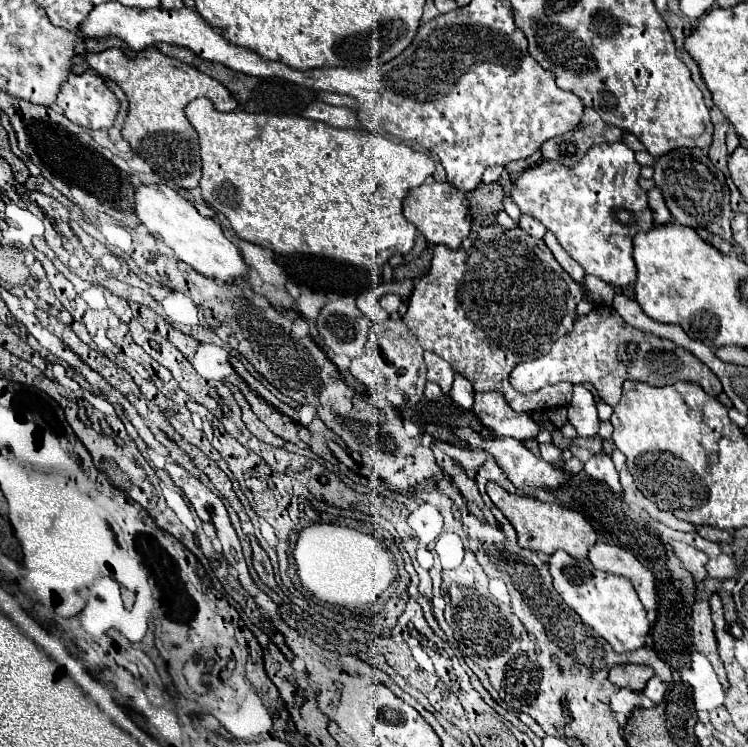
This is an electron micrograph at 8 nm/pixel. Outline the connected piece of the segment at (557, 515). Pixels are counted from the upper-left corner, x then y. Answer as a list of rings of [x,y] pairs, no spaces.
[[[487,484],[487,494],[493,500],[493,504],[505,514],[505,518],[511,522],[511,526],[517,530],[519,546],[529,548],[533,552],[553,554],[555,550],[565,550],[577,560],[587,560],[589,548],[593,548],[593,542],[597,538],[593,526],[575,510],[563,508],[559,504],[541,502],[535,498],[527,498],[521,494],[509,494],[497,484]]]

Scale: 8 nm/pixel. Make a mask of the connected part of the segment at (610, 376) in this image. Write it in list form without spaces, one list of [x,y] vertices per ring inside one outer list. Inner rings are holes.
[[[595,306],[595,310],[587,316],[579,316],[573,330],[559,338],[545,356],[531,362],[521,362],[511,372],[513,388],[523,394],[537,392],[539,388],[557,384],[561,380],[573,384],[591,384],[599,398],[611,406],[617,406],[621,384],[625,380],[637,380],[651,386],[669,386],[679,380],[697,382],[711,396],[719,396],[723,390],[715,372],[697,360],[689,350],[671,340],[627,326],[623,318],[609,306]]]

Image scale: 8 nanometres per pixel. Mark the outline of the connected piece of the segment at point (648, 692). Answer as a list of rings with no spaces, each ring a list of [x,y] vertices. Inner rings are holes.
[[[653,676],[653,678],[647,682],[643,694],[645,694],[647,698],[651,698],[655,704],[659,704],[659,702],[663,700],[663,694],[665,694],[665,684],[663,684],[657,676]]]

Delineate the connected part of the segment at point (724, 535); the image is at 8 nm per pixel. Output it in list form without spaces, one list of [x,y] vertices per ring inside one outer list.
[[[697,526],[697,534],[701,534],[705,540],[711,540],[711,542],[731,542],[731,532],[727,530],[717,530],[717,528],[711,528],[711,526]]]

